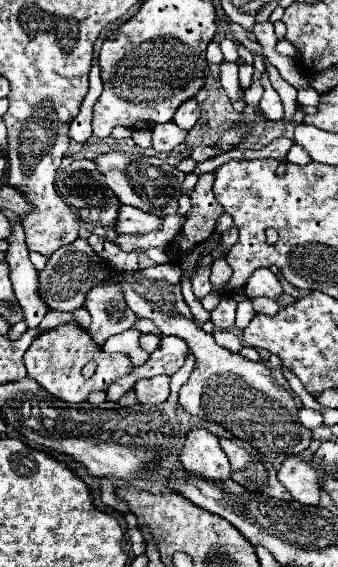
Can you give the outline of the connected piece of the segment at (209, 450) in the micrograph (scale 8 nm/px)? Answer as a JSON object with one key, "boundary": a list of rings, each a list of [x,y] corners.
{"boundary":[[[191,427],[187,431],[179,459],[191,473],[203,475],[213,481],[225,481],[231,475],[227,455],[219,445],[217,435],[213,435],[205,427]]]}

